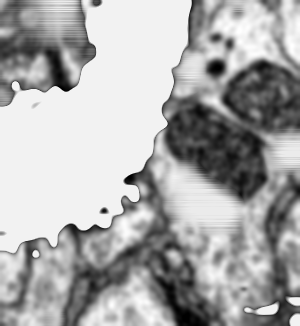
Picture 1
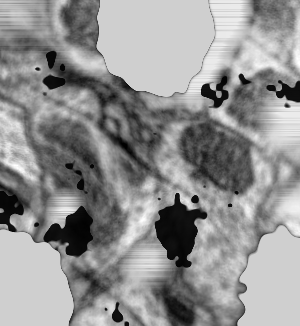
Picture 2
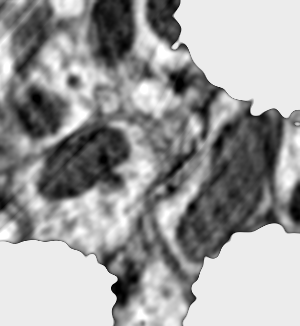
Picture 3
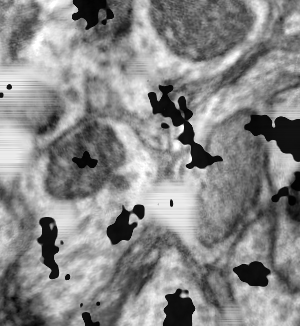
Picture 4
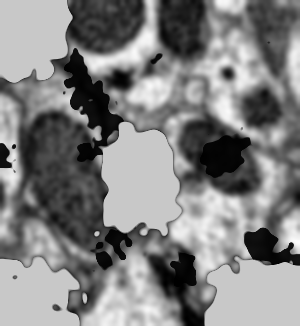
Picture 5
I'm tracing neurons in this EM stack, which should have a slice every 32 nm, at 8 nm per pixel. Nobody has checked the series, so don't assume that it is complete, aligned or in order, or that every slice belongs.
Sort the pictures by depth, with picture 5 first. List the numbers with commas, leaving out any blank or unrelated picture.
5, 3, 4, 2, 1

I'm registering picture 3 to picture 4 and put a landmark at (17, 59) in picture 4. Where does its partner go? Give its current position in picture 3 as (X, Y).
(28, 61)

